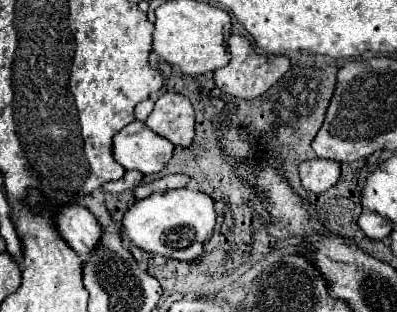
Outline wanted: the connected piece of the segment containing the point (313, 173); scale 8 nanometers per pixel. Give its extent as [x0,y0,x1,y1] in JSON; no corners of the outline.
[299,158,341,194]

